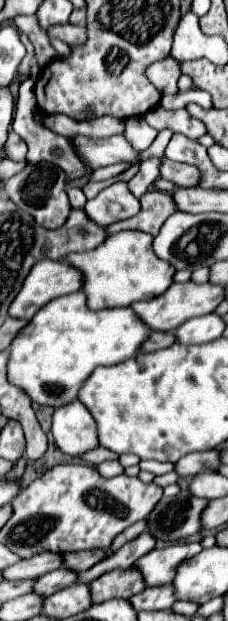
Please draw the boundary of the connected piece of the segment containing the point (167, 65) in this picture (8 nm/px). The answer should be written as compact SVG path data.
M165 57L165 59L157 61L155 65L149 65L149 69L145 73L147 73L149 81L161 91L161 95L179 93L177 79L179 79L181 71L179 71L179 63L173 57Z

